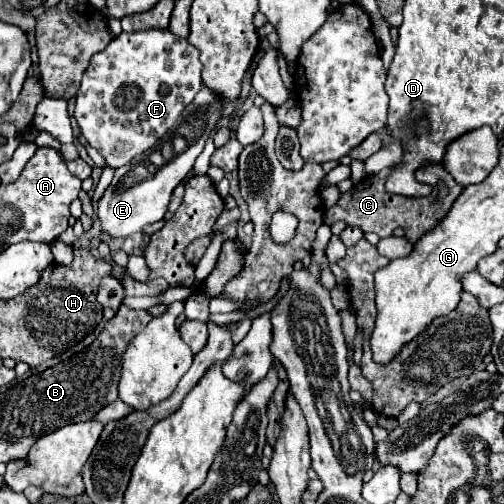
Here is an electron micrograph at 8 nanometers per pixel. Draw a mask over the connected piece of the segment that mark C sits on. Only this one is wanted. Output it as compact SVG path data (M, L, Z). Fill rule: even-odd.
M383 169L375 175L367 175L359 185L355 185L351 191L343 193L339 203L331 209L327 209L327 217L325 223L335 223L335 221L345 221L347 225L359 227L363 231L373 231L379 237L389 237L393 233L395 227L403 227L405 229L405 237L407 241L415 243L421 235L425 235L427 231L435 229L441 219L449 213L451 205L455 203L455 199L461 195L463 187L443 169L443 181L449 187L449 195L445 199L441 199L439 203L431 203L431 197L403 197L403 195L393 195L385 189L385 179L391 173L391 169Z

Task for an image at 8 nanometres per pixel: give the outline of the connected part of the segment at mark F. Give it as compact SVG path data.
M169 29L123 31L91 59L91 65L83 75L75 107L75 119L83 137L105 157L109 167L129 163L133 157L155 147L157 141L177 123L185 107L195 99L195 93L201 91L201 71L203 63L199 61L199 49L191 47L187 39L177 37Z

